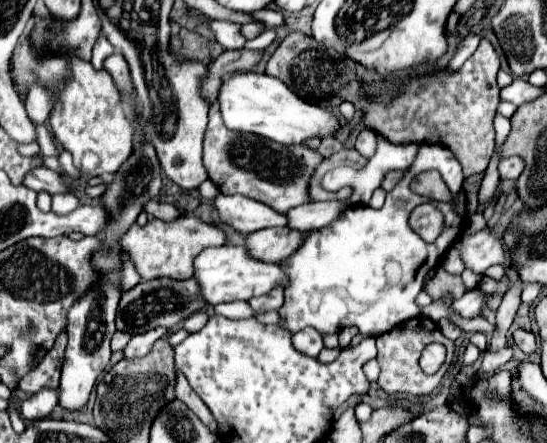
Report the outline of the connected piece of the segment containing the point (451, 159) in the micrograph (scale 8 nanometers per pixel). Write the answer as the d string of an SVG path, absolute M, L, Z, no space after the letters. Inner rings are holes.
M425 143L419 147L417 161L409 167L403 181L387 193L381 209L351 205L343 211L343 217L337 217L331 225L309 233L307 241L299 247L299 253L281 263L291 281L285 289L283 309L279 309L279 315L283 317L281 325L291 333L303 327L315 327L319 333L339 333L343 327L357 327L361 335L373 335L387 333L393 327L419 317L421 307L415 299L423 289L425 277L439 267L441 259L467 225L467 217L457 213L463 181L465 177L455 155L445 145ZM431 169L441 173L453 193L451 201L437 203L409 189L413 175ZM421 203L433 203L445 215L445 229L433 243L425 243L409 227L409 215Z

